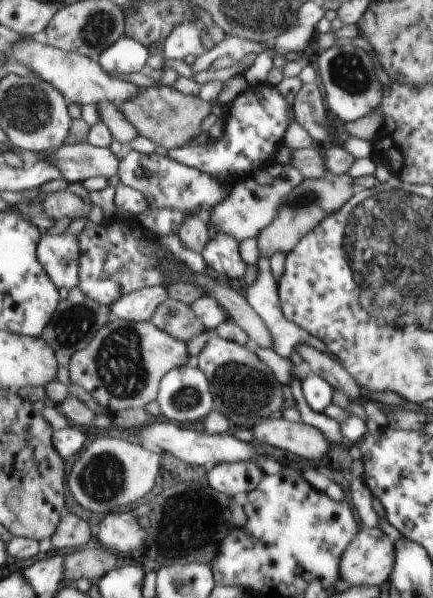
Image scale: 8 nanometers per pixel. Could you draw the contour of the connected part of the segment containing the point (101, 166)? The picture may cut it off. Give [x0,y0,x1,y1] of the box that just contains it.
[54,143,119,184]

